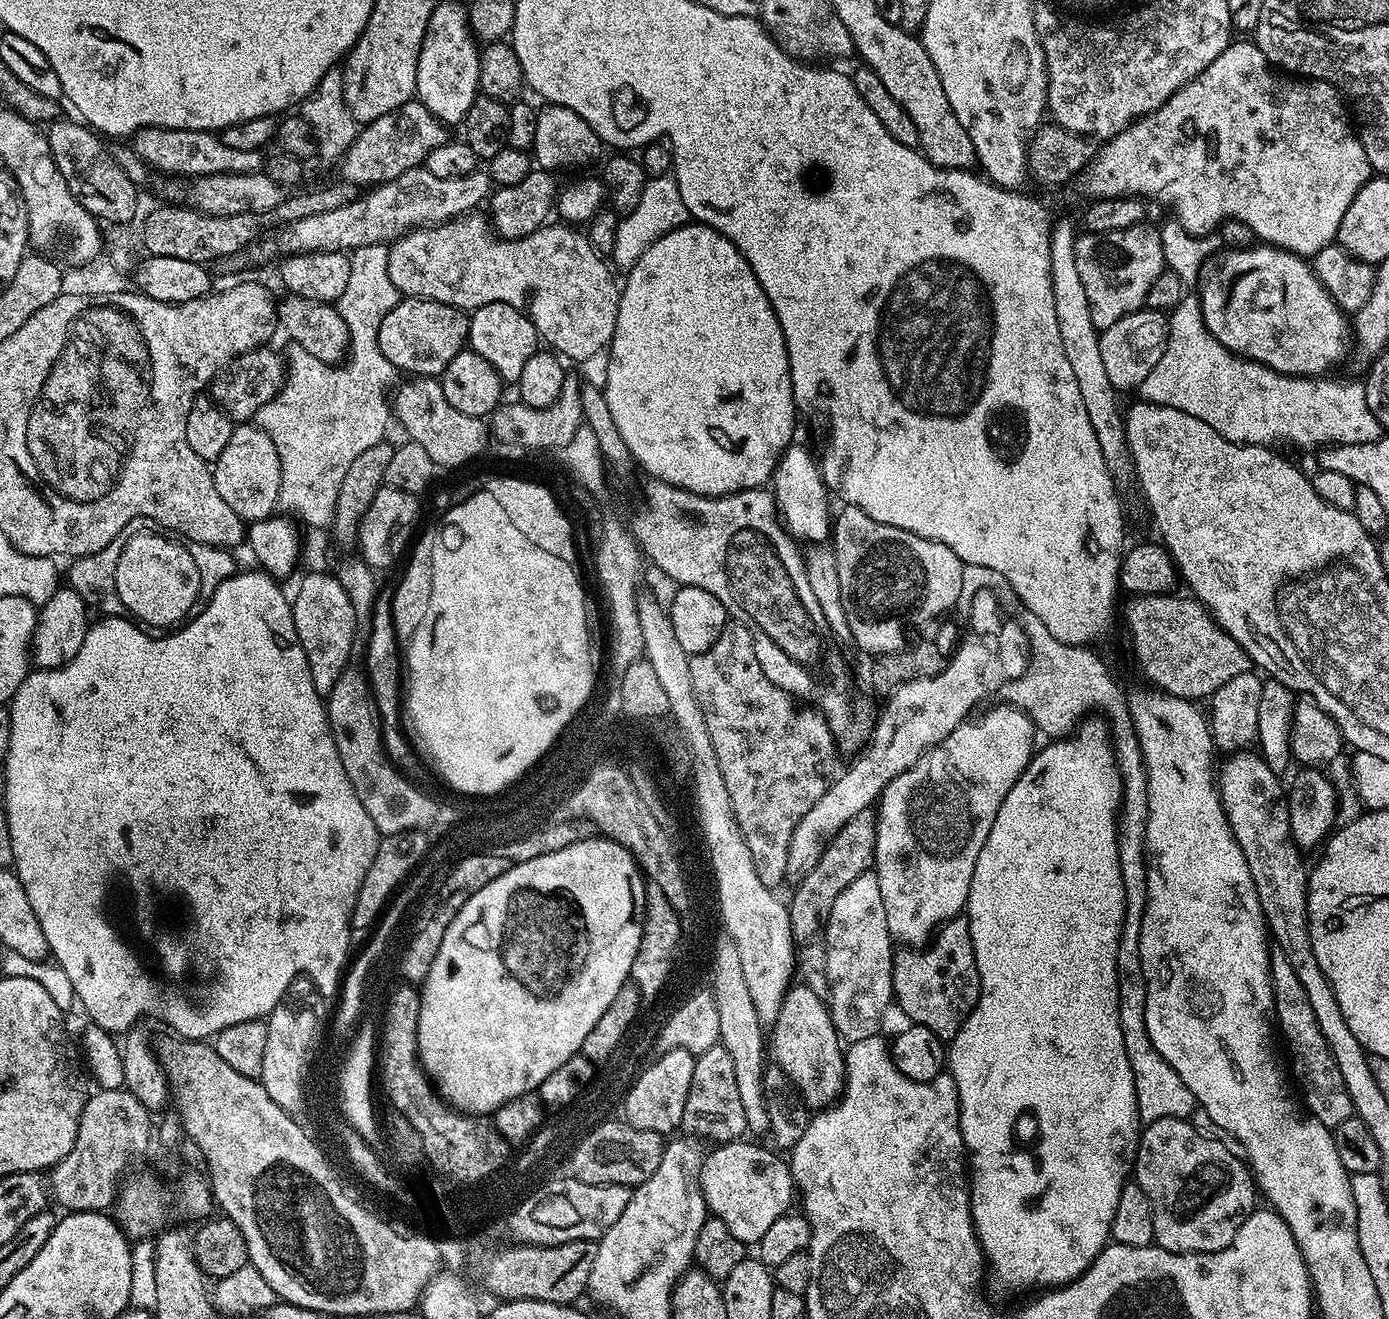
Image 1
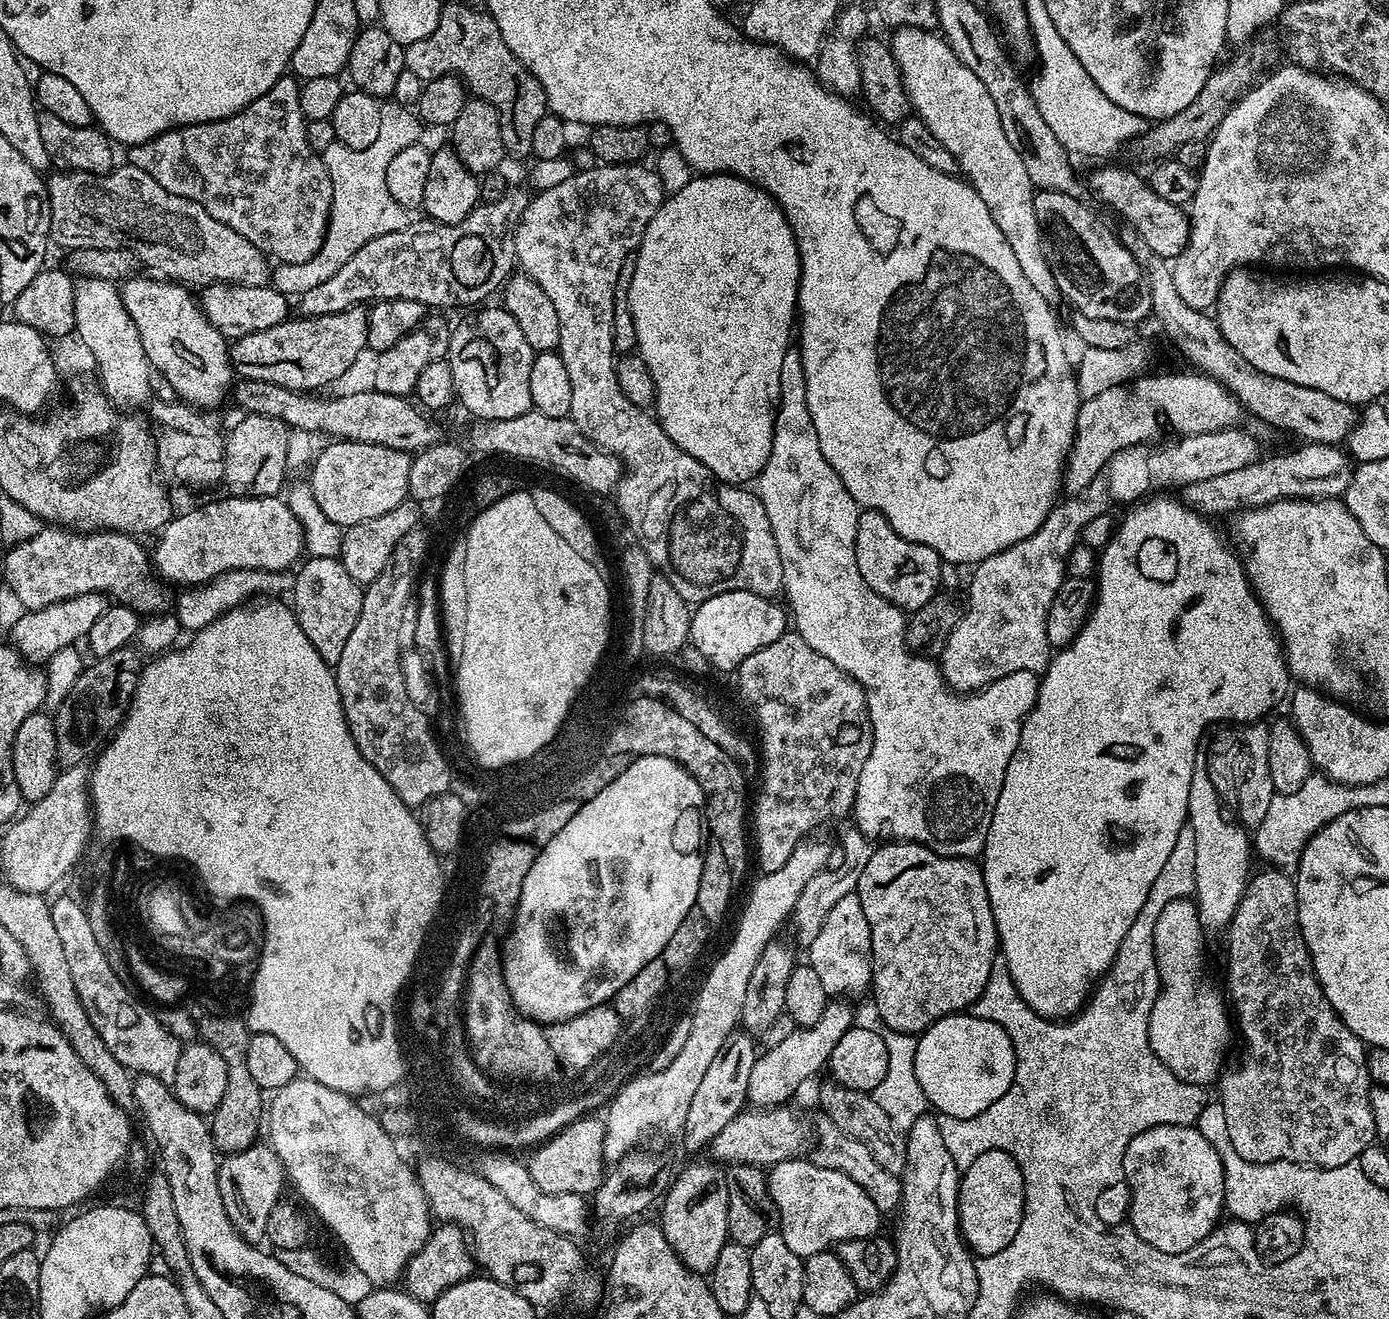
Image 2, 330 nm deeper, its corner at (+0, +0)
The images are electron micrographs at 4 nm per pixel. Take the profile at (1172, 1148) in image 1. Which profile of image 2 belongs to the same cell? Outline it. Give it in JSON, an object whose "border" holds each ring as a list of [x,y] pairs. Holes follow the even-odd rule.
{"border":[[[1162,1126],[1138,1134],[1126,1146],[1122,1180],[1132,1195],[1130,1227],[1155,1250],[1182,1254],[1198,1247],[1221,1223],[1220,1212],[1225,1211],[1222,1158],[1195,1126]]]}

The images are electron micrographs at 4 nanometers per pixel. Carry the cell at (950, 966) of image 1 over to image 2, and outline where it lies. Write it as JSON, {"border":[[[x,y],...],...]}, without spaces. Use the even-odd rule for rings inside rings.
{"border":[[[884,842],[875,849],[872,857],[858,870],[854,880],[854,896],[860,901],[862,914],[866,914],[866,922],[870,926],[870,942],[872,943],[872,983],[870,992],[876,995],[876,1012],[885,1024],[888,1032],[905,1034],[921,1034],[932,1024],[944,1016],[963,1013],[975,1005],[976,1000],[986,990],[986,982],[992,973],[992,965],[998,960],[998,941],[996,929],[992,927],[992,911],[988,905],[988,891],[984,885],[984,874],[981,865],[972,858],[958,856],[939,856],[931,852],[923,844],[911,842]]]}

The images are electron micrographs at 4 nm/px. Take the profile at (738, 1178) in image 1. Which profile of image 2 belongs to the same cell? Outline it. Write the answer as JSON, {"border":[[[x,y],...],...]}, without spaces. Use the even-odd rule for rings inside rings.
{"border":[[[793,1158],[779,1161],[767,1169],[767,1199],[772,1199],[780,1215],[778,1230],[786,1238],[786,1246],[801,1258],[818,1255],[843,1240],[863,1242],[875,1237],[882,1213],[874,1206],[870,1194],[838,1170],[826,1170],[811,1159]]]}

